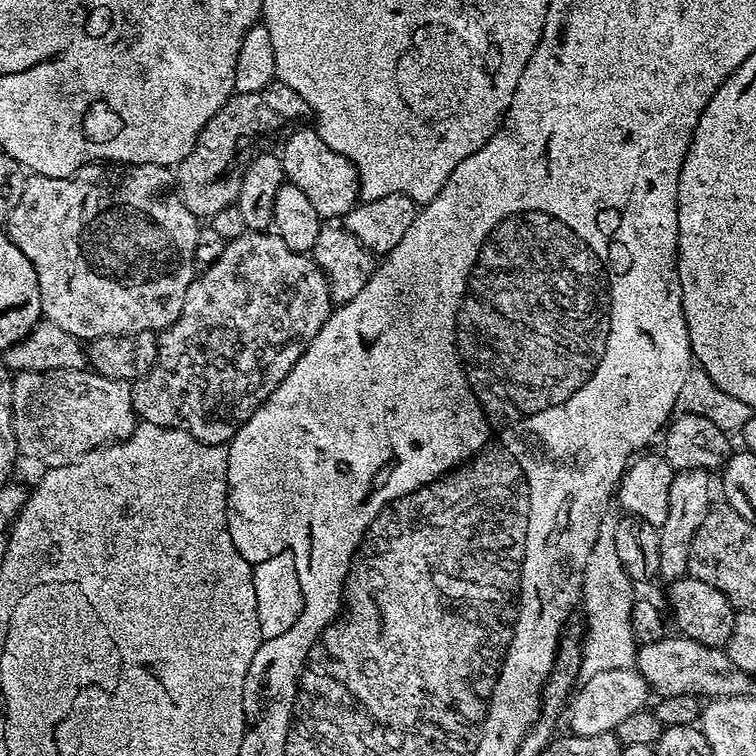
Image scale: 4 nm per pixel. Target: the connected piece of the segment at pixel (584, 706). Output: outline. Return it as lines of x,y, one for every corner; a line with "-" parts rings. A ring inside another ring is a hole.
635,667
602,670
600,674
585,679
575,689
574,697
566,708
566,724
568,720
569,726
572,727
569,729
577,736
611,732
616,729
618,722
622,722
622,718
641,711
647,705
644,703
647,702
648,696
650,697
649,685

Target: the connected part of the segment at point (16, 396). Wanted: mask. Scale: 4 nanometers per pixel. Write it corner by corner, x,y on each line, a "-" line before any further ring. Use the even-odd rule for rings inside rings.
50,370
49,372
17,372
12,377
12,421
14,422
14,432
16,434
16,446
21,453
24,452
32,460
44,464
45,469
75,464
79,456
86,455
90,450
100,448
104,444
115,444
118,440
125,440
134,434
138,417
132,405
132,384
126,380
111,380
105,376
98,375
95,370

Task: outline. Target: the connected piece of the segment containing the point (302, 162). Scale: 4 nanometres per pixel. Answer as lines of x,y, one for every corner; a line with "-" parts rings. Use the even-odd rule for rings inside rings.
315,127
299,128
292,130
297,132
287,133
289,136
284,140
284,149
278,152
287,183
298,186
298,190
306,194
306,199
325,221
335,221
332,220
335,216
336,219
342,218
360,200
360,179
356,167
342,158
342,154
330,150
330,146
322,142

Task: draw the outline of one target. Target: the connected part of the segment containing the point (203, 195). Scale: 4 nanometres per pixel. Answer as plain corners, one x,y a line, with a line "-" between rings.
273,82
262,90
254,90
254,94
236,92
224,103
222,110
218,110
218,114
214,114
214,118
210,118
210,122
206,122
202,134
198,134
198,142
194,142
194,150
190,150
190,154
186,154
184,161
175,169
174,188
180,201
186,206
186,210
190,210
197,218
210,218
214,214
218,214
218,210
233,207
239,201
240,179
244,177
246,163
244,148
250,147
252,140
258,139
267,128
285,127
284,129
287,129
300,122
295,122
295,120
300,120
303,116
307,117
308,115
308,104
302,98
302,94
290,90
290,86
279,82

